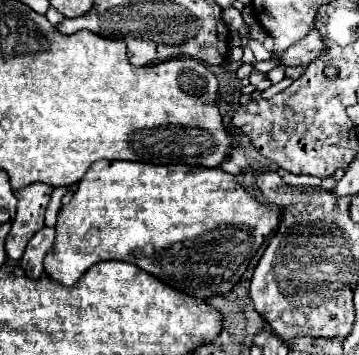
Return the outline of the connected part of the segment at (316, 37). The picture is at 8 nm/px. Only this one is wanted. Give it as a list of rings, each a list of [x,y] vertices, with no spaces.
[[[312,29],[304,39],[300,39],[300,43],[294,43],[292,47],[288,47],[288,51],[284,51],[280,61],[284,63],[284,67],[288,65],[306,67],[308,63],[318,59],[324,51],[326,51],[326,45],[322,43],[322,35],[318,33],[318,29]]]

